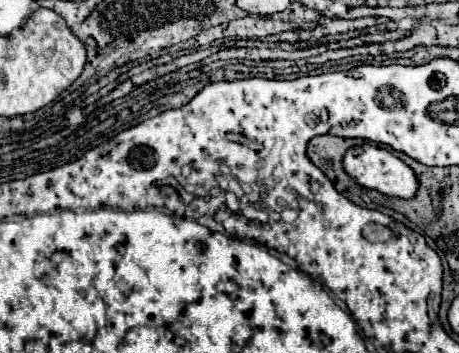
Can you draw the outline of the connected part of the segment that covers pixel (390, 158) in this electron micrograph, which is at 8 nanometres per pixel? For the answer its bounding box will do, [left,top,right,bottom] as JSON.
[346,145,418,197]

